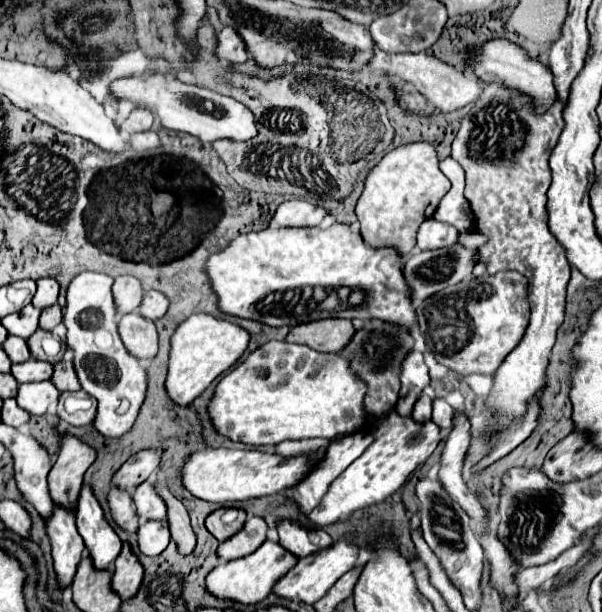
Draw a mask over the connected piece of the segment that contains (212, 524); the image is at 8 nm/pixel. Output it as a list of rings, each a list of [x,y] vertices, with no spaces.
[[[219,508],[219,510],[211,512],[211,514],[207,516],[207,520],[205,520],[207,530],[209,530],[209,532],[219,540],[219,542],[225,542],[225,540],[231,538],[233,534],[237,534],[237,532],[243,528],[245,518],[247,518],[247,512],[245,512],[245,510],[239,510],[237,520],[231,522],[231,524],[225,524],[225,522],[221,520],[223,514],[225,514],[225,508]]]

